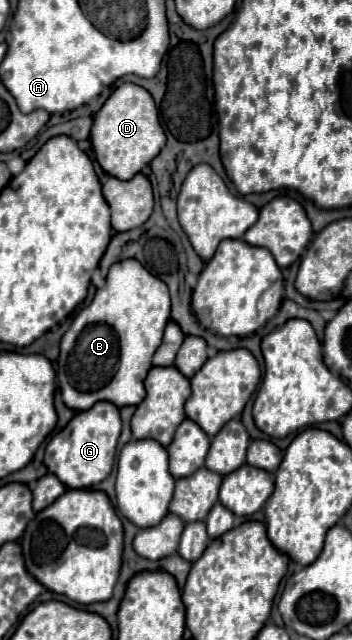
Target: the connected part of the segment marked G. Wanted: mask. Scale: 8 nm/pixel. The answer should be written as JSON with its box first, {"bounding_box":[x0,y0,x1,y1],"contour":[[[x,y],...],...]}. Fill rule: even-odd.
{"bounding_box":[45,402,121,488],"contour":[[[97,402],[87,412],[77,412],[71,422],[55,434],[45,448],[45,466],[67,488],[91,488],[105,480],[113,468],[117,440],[121,434],[121,418],[111,402]]]}

